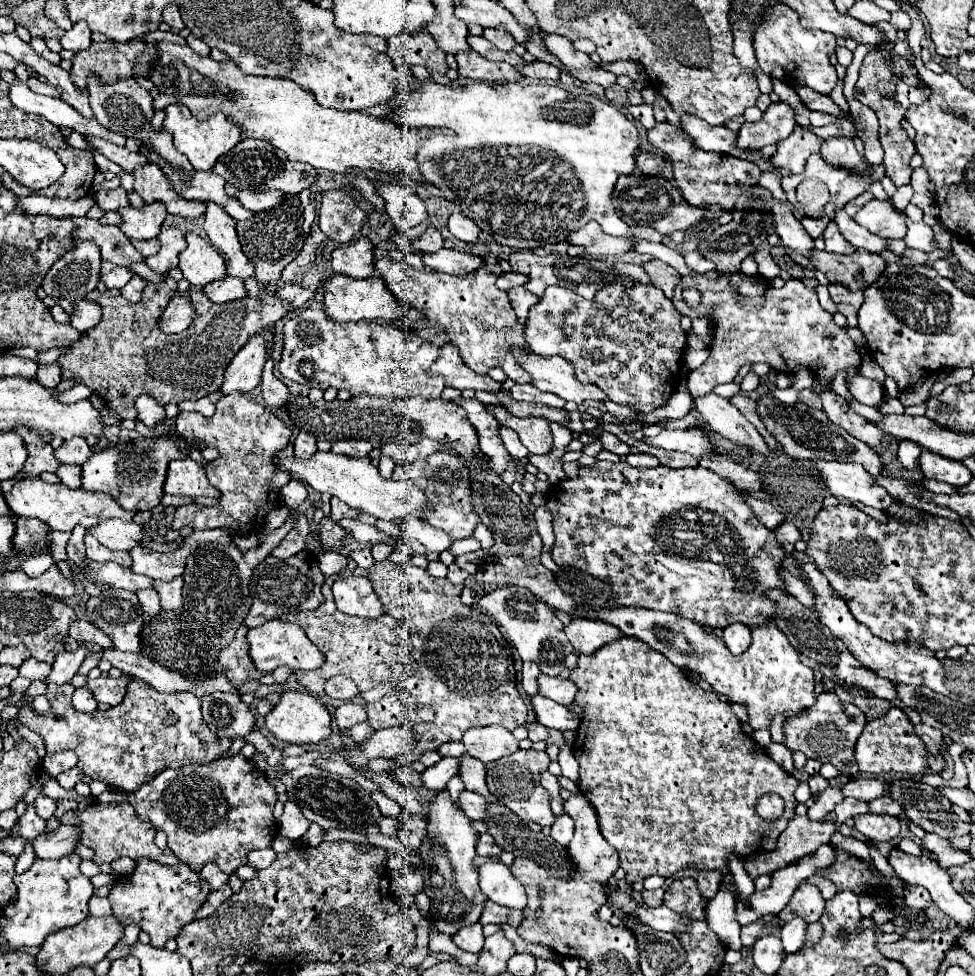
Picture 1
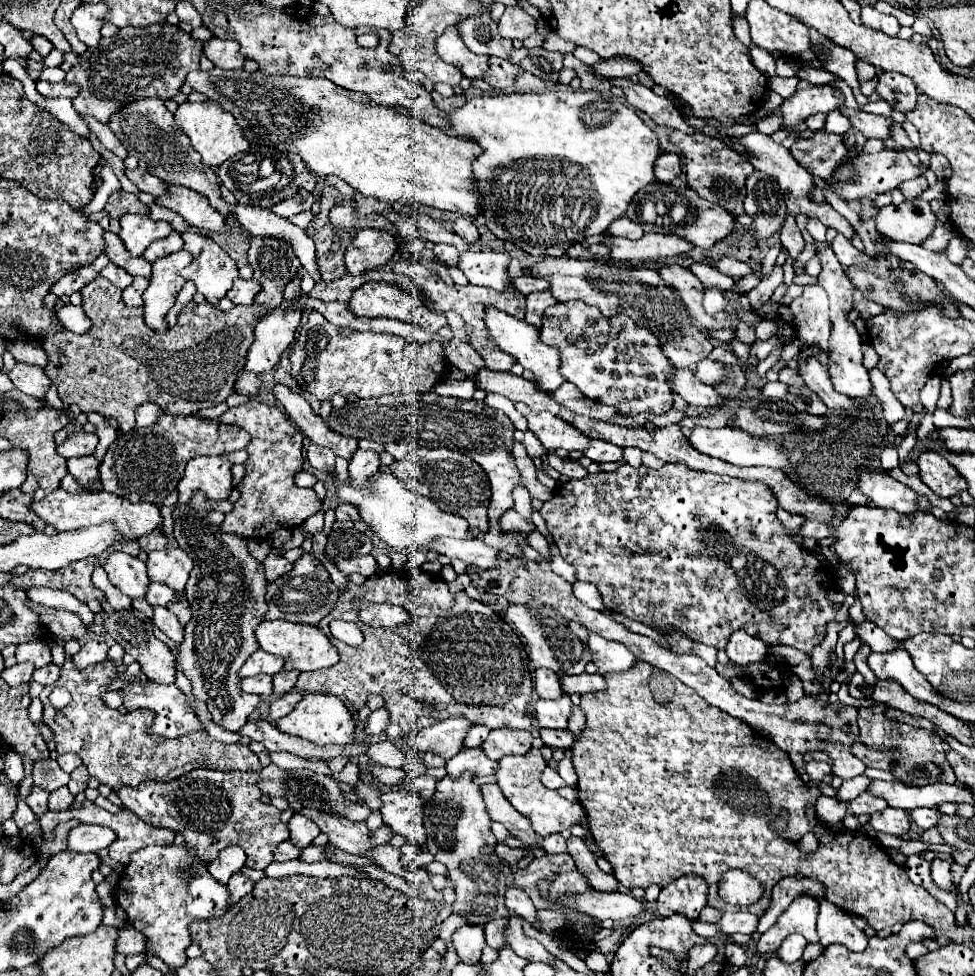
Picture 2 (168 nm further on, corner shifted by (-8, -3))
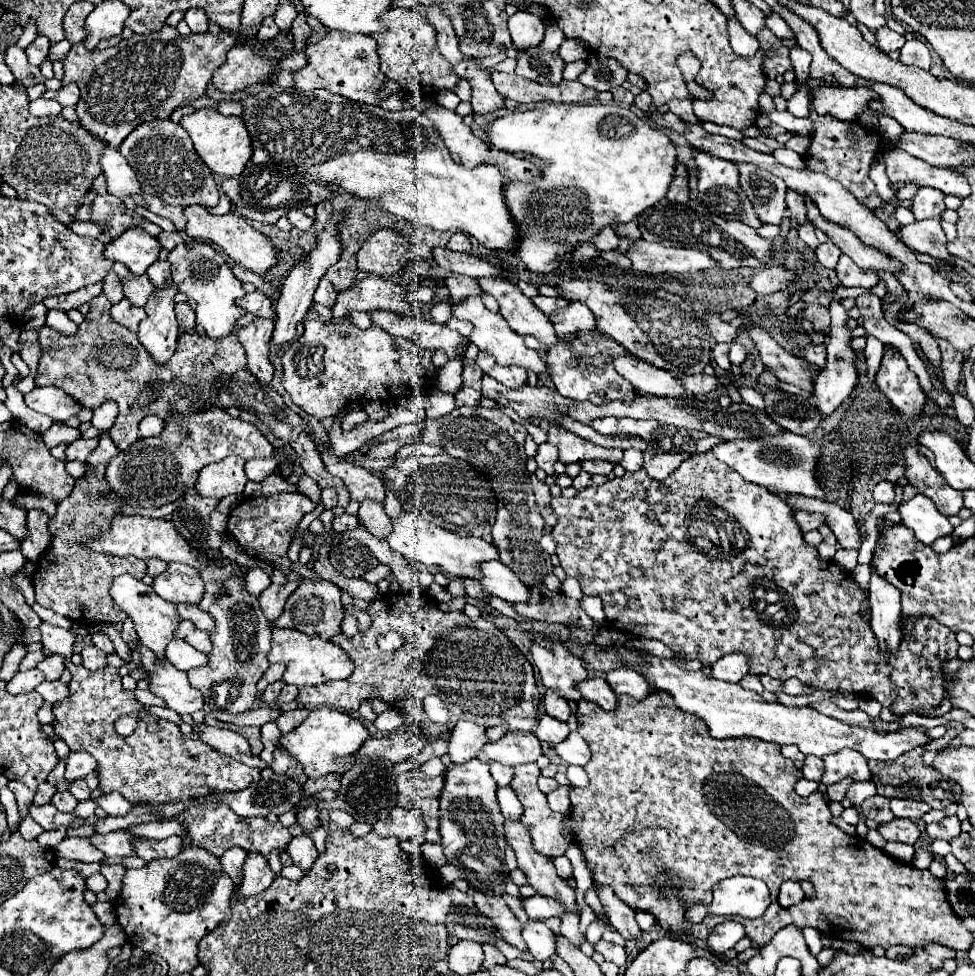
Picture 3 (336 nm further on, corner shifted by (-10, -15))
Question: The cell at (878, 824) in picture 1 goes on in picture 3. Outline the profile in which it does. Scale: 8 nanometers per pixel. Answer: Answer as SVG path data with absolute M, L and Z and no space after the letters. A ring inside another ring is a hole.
M892 819L890 823L882 823L878 825L878 833L886 841L898 841L898 843L908 843L908 845L914 845L920 837L916 823L912 823L910 819Z

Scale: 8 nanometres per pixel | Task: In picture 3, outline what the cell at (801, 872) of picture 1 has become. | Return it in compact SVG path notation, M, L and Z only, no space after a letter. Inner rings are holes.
M726 921L722 925L716 925L714 933L708 937L708 947L714 953L726 953L732 949L742 937L746 937L744 927L738 921Z

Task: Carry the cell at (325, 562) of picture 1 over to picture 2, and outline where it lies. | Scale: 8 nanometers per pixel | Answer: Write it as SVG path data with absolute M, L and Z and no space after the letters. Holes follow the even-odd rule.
M372 555L354 557L354 559L336 559L336 567L346 575L360 573L364 577L372 577L378 573L378 565L376 565L376 559Z

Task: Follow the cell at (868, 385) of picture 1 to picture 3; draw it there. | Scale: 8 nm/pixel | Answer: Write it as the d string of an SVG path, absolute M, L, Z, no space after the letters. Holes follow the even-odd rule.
M840 299L830 301L830 313L832 313L832 323L830 323L830 333L826 341L826 353L828 353L828 363L826 367L818 373L816 385L814 385L814 397L816 397L816 407L820 409L822 415L830 415L834 409L842 405L844 399L850 397L850 393L858 385L858 369L856 369L856 351L852 349L852 331L848 327L848 311L842 307Z

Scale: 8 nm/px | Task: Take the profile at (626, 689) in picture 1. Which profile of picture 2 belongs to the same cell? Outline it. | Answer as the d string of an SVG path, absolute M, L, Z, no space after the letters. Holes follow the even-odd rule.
M638 661L630 671L624 671L624 673L614 673L614 675L604 675L606 683L608 683L608 689L602 691L602 693L586 693L582 695L582 711L586 713L586 729L580 733L578 741L572 745L572 761L574 761L574 767L576 767L576 773L578 773L578 801L580 805L584 807L586 811L586 817L588 817L588 825L590 825L590 833L594 835L594 843L598 845L598 849L602 851L602 855L610 861L612 869L614 869L614 877L618 879L618 883L622 883L624 887L632 889L632 887L650 887L652 883L664 887L668 883L672 883L674 879L686 875L686 873L696 873L696 875L702 875L708 883L708 907L712 907L712 895L714 895L714 889L718 889L718 879L728 871L728 869L742 869L742 871L748 871L752 873L756 879L762 879L764 887L766 887L766 893L764 897L750 905L748 911L754 913L756 917L762 917L766 913L766 909L770 907L770 895L772 895L772 887L778 883L778 879L782 877L788 877L788 875L802 875L804 877L812 877L812 879L818 879L824 887L826 887L826 893L824 893L824 899L834 903L836 907L840 907L842 911L850 913L850 915L862 915L868 925L874 929L874 931L880 931L880 929L886 929L886 927L892 927L896 923L908 923L908 921L924 921L926 925L934 927L936 931L944 933L944 931L954 931L956 929L956 919L954 919L954 913L938 903L924 887L918 887L914 885L910 879L908 879L908 873L906 869L902 869L900 865L896 865L884 851L884 847L870 835L866 833L858 833L858 831L830 831L830 827L826 827L820 819L814 819L810 821L806 817L806 807L808 803L816 803L816 799L822 795L820 789L816 785L804 785L796 773L796 769L792 767L792 761L788 759L788 753L784 753L778 745L774 745L770 739L764 739L762 735L758 735L758 731L754 731L752 727L748 727L744 721L740 719L734 719L732 715L726 715L724 711L718 711L716 707L710 707L694 689L686 687L684 683L678 683L678 679L674 679L672 675L666 675L664 671L658 671L656 667L650 667L648 663L642 663ZM786 811L788 813L788 825L784 829L784 833L776 833L770 823L774 819L780 817L780 813ZM804 833L814 833L820 841L820 847L814 851L814 853L806 853L798 847L798 841L804 837Z

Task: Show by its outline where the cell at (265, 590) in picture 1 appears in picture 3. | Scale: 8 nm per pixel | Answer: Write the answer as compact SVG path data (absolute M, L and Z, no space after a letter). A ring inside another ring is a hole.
M300 579L298 589L288 597L284 611L278 619L272 621L272 627L288 627L288 629L298 629L306 635L320 635L322 639L330 639L340 633L340 623L342 623L344 611L340 603L340 589L330 583L330 581L310 581L310 579Z

